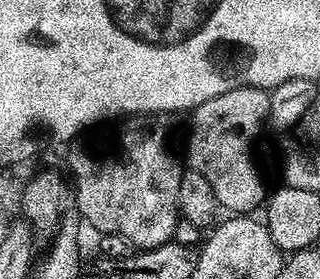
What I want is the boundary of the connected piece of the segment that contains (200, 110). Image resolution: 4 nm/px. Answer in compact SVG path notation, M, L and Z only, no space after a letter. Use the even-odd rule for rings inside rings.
M243 84L240 88L226 90L226 94L218 94L218 98L210 98L198 107L191 109L192 125L188 128L188 164L193 172L202 174L210 186L214 186L214 194L218 198L221 209L232 214L252 214L255 208L265 203L270 195L270 188L264 185L264 176L260 173L260 164L256 161L256 139L269 123L270 95L265 89L252 88Z

